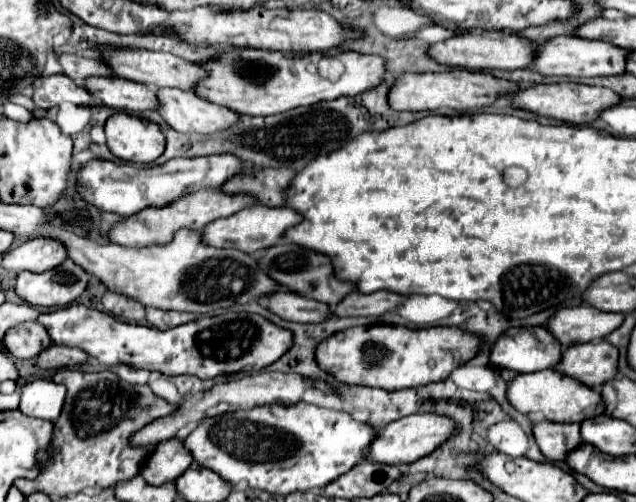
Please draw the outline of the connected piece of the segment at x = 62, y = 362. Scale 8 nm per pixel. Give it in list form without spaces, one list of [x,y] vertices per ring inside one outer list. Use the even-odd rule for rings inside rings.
[[[51,345],[37,357],[39,367],[45,367],[45,369],[75,367],[75,365],[83,365],[87,361],[89,361],[89,355],[83,349],[63,347],[63,345]]]

